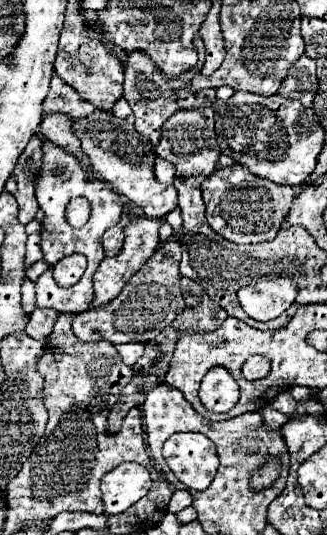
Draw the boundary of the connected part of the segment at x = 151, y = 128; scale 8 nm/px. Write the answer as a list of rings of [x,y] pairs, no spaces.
[[[198,35],[194,37],[194,47],[196,47],[199,55],[198,63],[191,70],[182,73],[180,77],[174,77],[174,79],[164,75],[156,67],[156,63],[150,59],[150,55],[144,53],[144,51],[130,51],[124,57],[126,65],[124,65],[124,93],[122,93],[122,97],[128,101],[128,105],[130,105],[132,113],[134,113],[134,127],[136,127],[136,131],[142,133],[144,137],[148,137],[154,145],[160,139],[164,121],[170,119],[176,111],[206,107],[206,105],[216,101],[216,89],[200,91],[198,95],[186,91],[186,85],[190,83],[196,73],[201,71],[206,58],[205,45]]]

